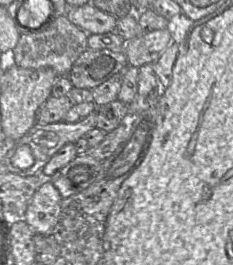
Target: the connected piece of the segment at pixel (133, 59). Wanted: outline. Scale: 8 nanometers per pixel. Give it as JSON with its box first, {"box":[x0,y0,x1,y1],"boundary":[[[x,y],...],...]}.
{"box":[124,29,171,68],"boundary":[[[168,29],[149,31],[126,41],[124,53],[128,64],[138,68],[146,64],[153,64],[170,43],[171,37]]]}

